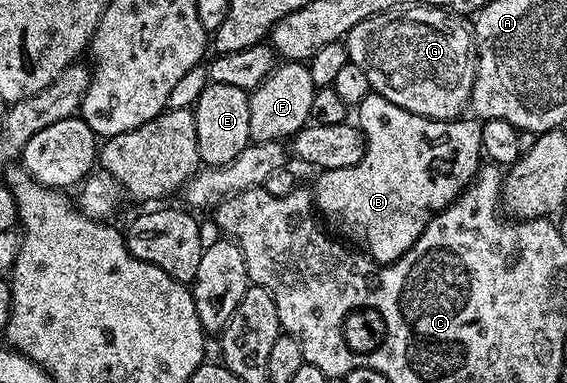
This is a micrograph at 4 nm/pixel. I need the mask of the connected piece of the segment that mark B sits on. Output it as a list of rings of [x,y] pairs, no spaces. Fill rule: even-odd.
[[[369,92],[368,97],[360,101],[358,112],[358,127],[368,142],[366,155],[362,155],[362,159],[354,167],[325,169],[317,176],[320,178],[316,181],[316,189],[314,188],[314,209],[333,234],[339,235],[383,267],[406,255],[406,251],[414,247],[432,218],[447,205],[453,205],[456,198],[475,181],[482,168],[481,122],[476,119],[430,119],[406,111],[390,103],[390,99],[386,99],[381,93],[373,92]]]

